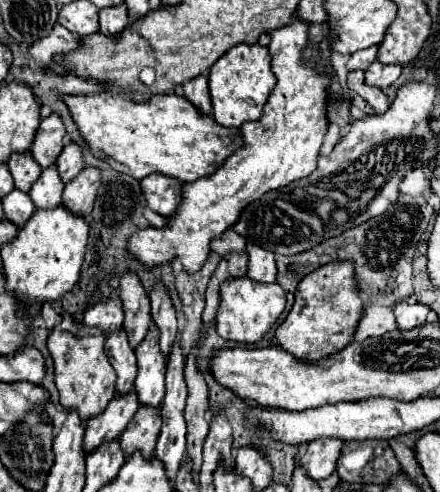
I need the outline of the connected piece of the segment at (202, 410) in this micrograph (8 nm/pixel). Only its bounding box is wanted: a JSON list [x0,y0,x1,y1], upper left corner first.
[184,354,208,476]

